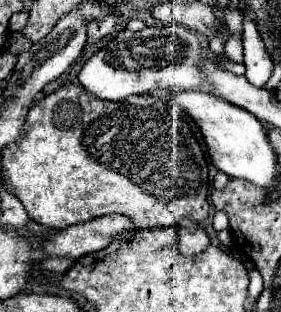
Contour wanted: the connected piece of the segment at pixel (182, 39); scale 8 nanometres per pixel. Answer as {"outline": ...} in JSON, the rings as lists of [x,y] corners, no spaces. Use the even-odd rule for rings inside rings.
{"outline":[[[179,24],[145,28],[141,32],[121,30],[105,48],[97,50],[85,62],[77,80],[87,92],[101,100],[125,100],[127,96],[149,94],[157,88],[171,92],[207,90],[207,82],[203,82],[203,78],[199,78],[199,70],[195,70],[195,50],[199,48],[201,44],[197,34]]]}

